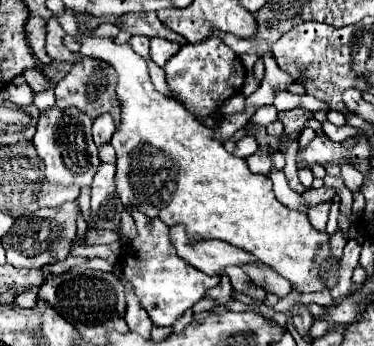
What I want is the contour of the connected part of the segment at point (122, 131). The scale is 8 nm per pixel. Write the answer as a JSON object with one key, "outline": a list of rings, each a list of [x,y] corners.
{"outline":[[[79,26],[85,36],[77,38],[81,42],[81,56],[101,58],[115,66],[119,74],[117,96],[123,104],[121,126],[113,134],[113,148],[117,150],[117,196],[121,202],[135,204],[141,212],[151,218],[161,218],[167,226],[181,222],[187,234],[193,238],[217,238],[225,240],[241,250],[251,252],[259,262],[275,268],[283,278],[287,278],[297,292],[319,292],[323,288],[333,288],[339,278],[339,262],[333,260],[329,248],[329,234],[315,230],[305,212],[289,210],[281,206],[273,194],[271,180],[263,174],[253,174],[247,162],[229,154],[219,140],[213,140],[211,128],[205,128],[181,102],[159,94],[149,78],[147,62],[133,52],[129,44],[115,44],[113,38],[95,38],[91,30]]]}

